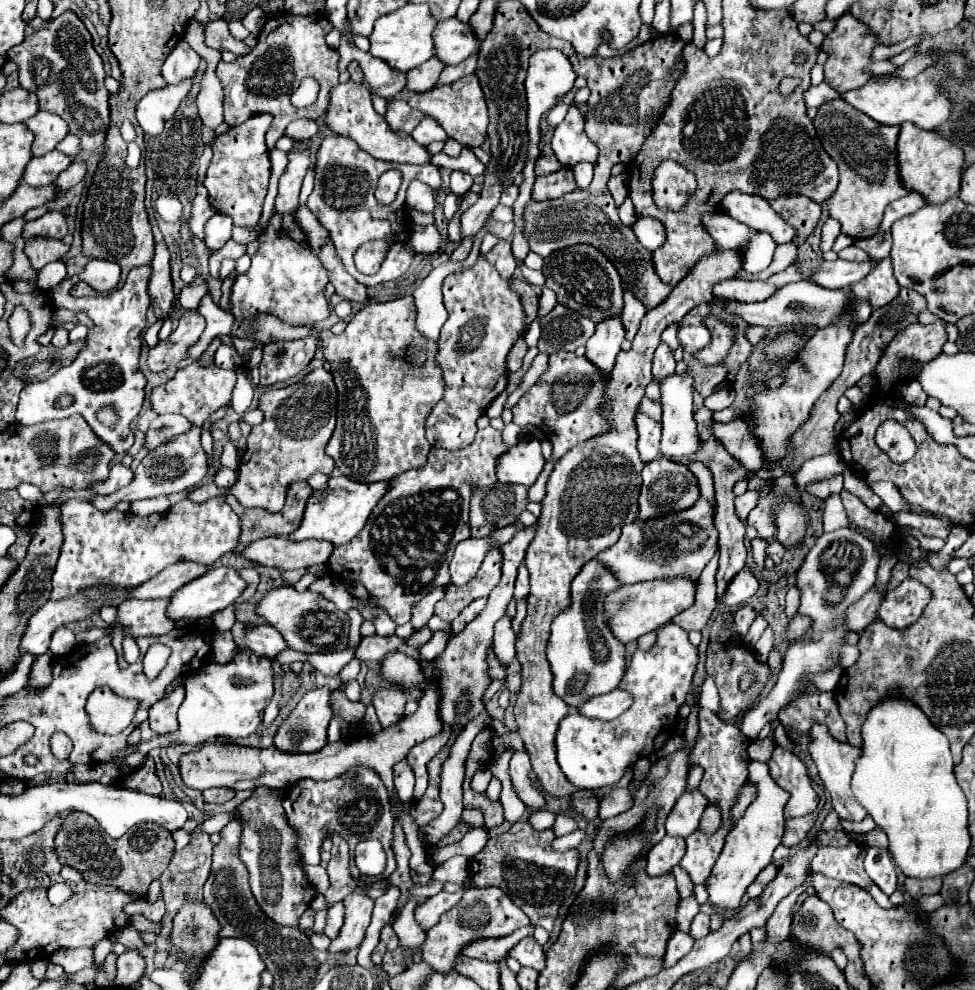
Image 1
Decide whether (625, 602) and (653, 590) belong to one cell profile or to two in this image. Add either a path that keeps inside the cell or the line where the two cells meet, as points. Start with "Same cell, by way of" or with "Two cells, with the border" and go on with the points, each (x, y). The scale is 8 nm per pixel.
Same cell, by way of (640, 598)

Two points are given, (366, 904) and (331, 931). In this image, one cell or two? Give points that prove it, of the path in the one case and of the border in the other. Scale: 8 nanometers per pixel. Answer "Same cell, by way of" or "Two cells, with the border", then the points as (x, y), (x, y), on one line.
Two cells, with the border (332, 940), (338, 937), (338, 935), (340, 934), (340, 929), (342, 929), (342, 927), (344, 926), (345, 905), (343, 904), (343, 902)

